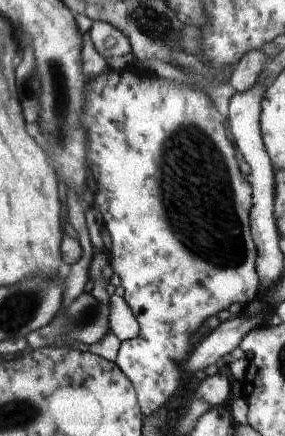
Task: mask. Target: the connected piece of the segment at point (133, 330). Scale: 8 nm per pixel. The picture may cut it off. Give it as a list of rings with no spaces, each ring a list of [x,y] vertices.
[[[112,295],[109,297],[108,323],[110,330],[122,341],[139,336],[140,328],[136,317],[132,314],[128,303],[123,296]]]

